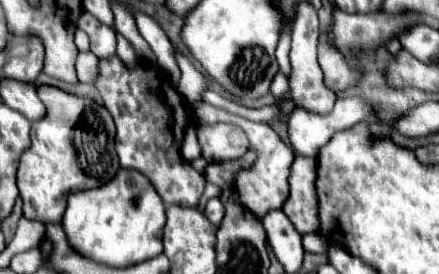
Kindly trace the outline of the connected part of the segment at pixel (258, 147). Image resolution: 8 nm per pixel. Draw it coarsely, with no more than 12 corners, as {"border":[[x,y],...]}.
{"border":[[193,103],[199,125],[233,123],[257,151],[241,203],[263,217],[289,197],[293,151],[265,125]]}

